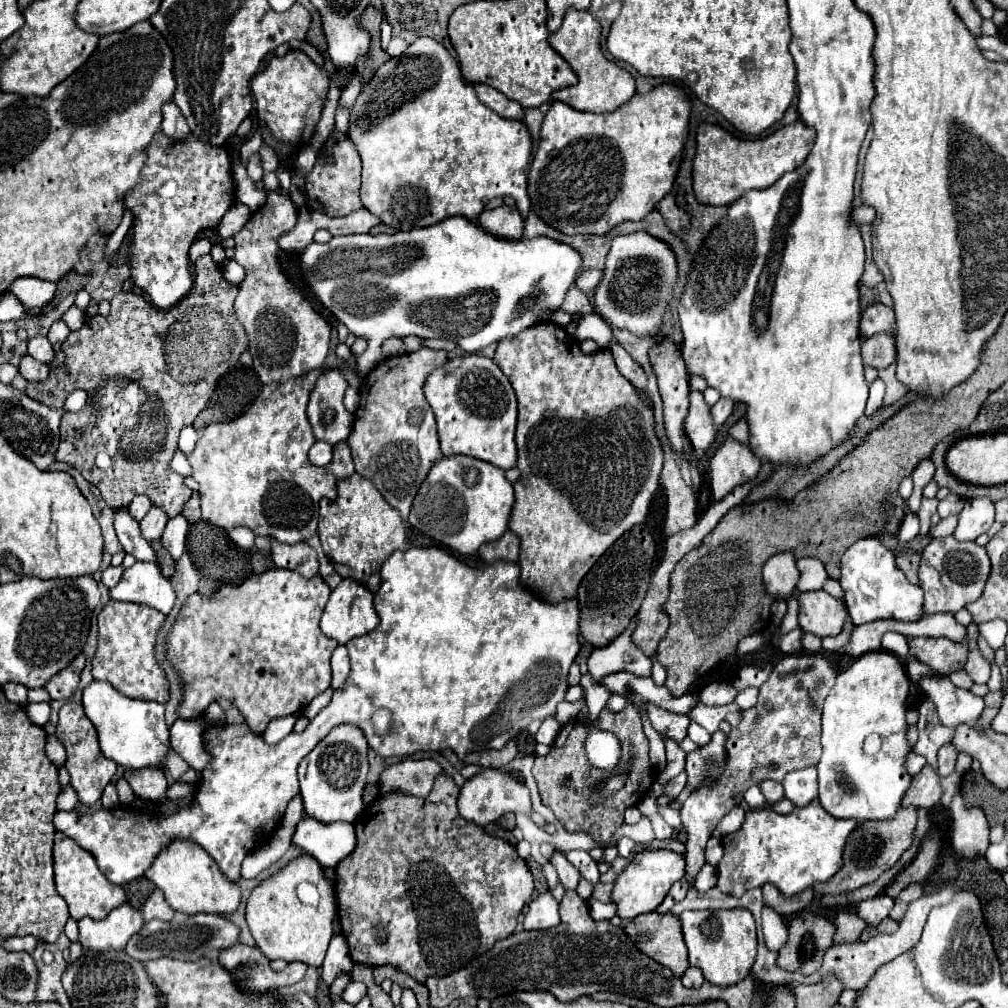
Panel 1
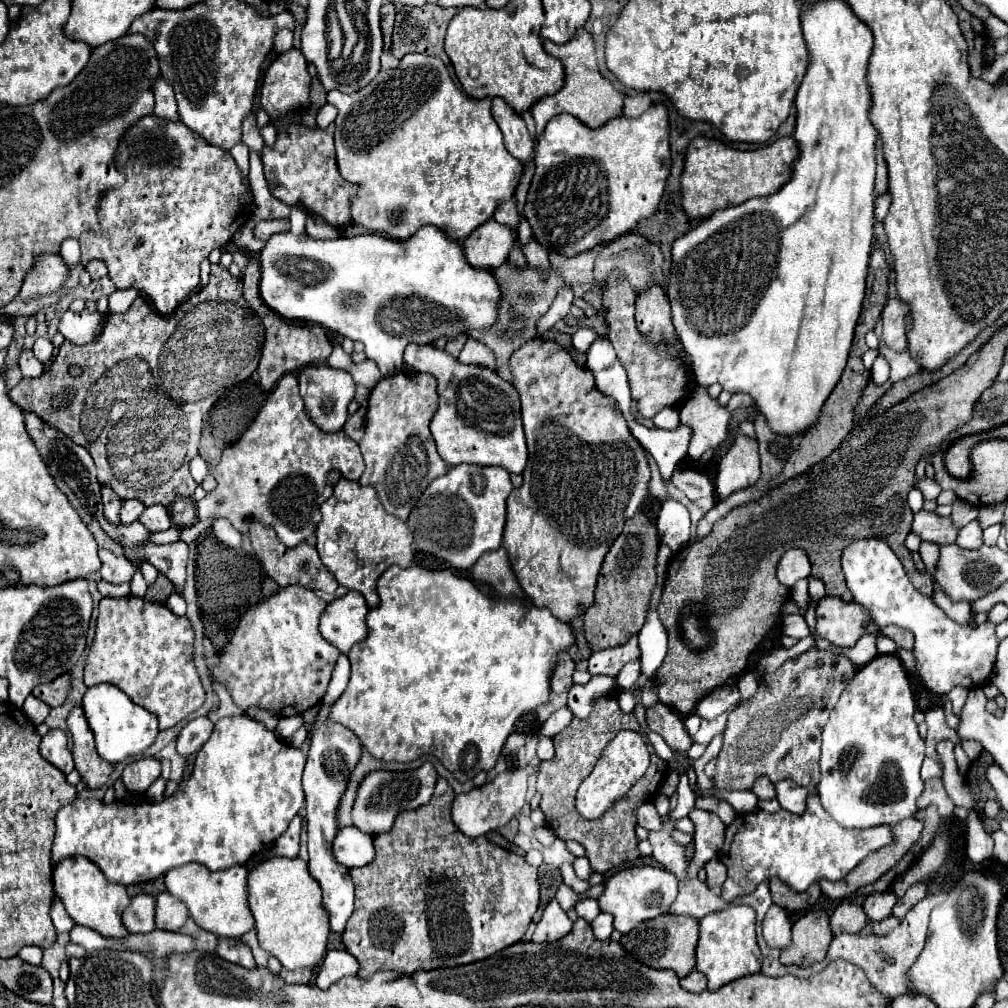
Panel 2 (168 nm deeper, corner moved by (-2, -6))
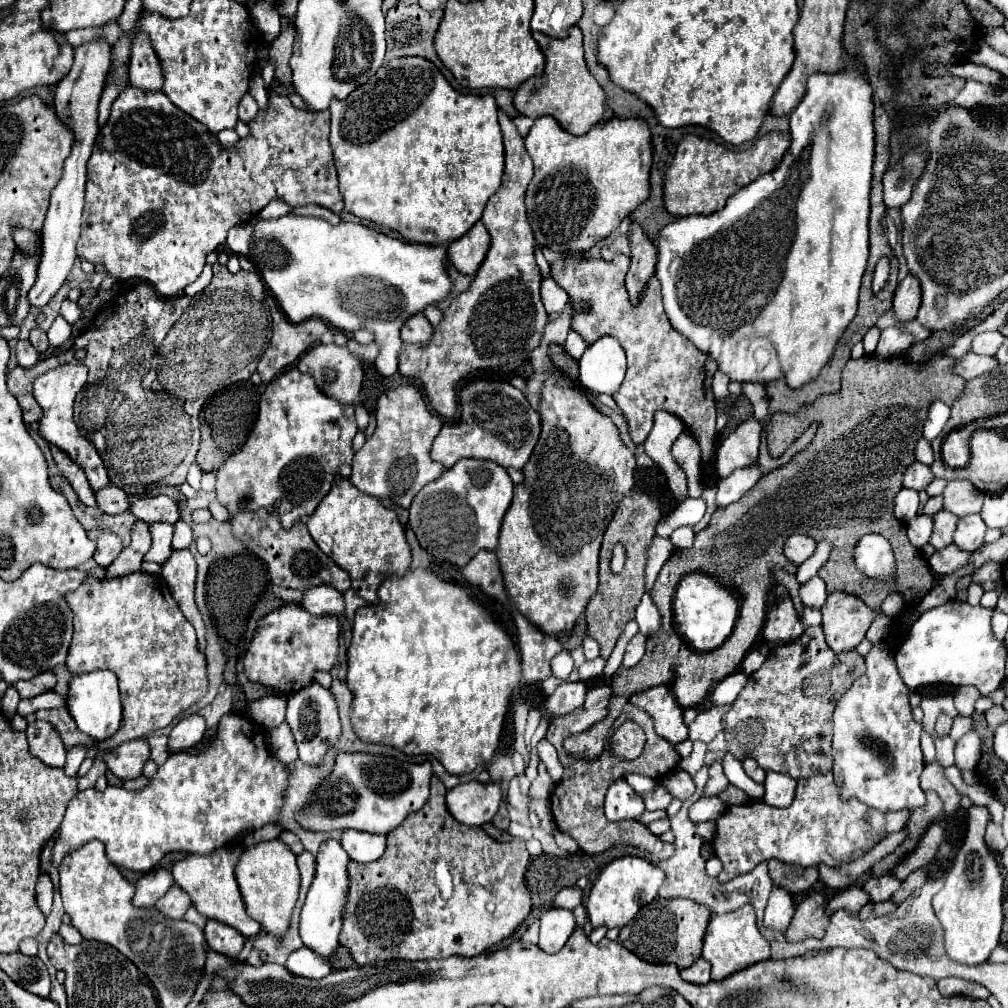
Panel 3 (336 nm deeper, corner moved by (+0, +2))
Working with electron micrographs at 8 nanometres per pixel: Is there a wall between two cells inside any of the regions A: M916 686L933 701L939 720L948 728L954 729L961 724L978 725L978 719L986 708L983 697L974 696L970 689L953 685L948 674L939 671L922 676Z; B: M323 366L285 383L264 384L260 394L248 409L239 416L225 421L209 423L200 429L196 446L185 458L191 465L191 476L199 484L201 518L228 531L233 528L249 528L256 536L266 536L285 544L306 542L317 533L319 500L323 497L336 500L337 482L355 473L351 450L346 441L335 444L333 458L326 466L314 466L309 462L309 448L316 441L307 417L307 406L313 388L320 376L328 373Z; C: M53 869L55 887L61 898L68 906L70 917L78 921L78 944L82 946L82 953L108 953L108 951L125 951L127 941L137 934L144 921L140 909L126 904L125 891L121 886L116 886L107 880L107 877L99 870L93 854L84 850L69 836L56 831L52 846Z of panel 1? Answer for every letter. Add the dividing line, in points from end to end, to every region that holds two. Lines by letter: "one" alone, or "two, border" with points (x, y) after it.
A: one
B: one
C: two, border (125, 903), (115, 907), (105, 917), (100, 919), (85, 916), (77, 920)

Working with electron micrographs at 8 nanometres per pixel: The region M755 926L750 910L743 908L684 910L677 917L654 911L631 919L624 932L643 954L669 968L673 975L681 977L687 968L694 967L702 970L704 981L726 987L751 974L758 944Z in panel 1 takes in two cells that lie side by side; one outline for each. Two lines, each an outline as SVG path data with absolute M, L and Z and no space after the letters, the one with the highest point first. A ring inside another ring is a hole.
M684 910L677 916L688 951L690 967L702 970L704 981L717 986L734 986L746 976L757 954L756 922L750 910Z
M673 913L641 914L631 919L624 929L643 954L669 968L673 975L681 977L690 967L681 926Z

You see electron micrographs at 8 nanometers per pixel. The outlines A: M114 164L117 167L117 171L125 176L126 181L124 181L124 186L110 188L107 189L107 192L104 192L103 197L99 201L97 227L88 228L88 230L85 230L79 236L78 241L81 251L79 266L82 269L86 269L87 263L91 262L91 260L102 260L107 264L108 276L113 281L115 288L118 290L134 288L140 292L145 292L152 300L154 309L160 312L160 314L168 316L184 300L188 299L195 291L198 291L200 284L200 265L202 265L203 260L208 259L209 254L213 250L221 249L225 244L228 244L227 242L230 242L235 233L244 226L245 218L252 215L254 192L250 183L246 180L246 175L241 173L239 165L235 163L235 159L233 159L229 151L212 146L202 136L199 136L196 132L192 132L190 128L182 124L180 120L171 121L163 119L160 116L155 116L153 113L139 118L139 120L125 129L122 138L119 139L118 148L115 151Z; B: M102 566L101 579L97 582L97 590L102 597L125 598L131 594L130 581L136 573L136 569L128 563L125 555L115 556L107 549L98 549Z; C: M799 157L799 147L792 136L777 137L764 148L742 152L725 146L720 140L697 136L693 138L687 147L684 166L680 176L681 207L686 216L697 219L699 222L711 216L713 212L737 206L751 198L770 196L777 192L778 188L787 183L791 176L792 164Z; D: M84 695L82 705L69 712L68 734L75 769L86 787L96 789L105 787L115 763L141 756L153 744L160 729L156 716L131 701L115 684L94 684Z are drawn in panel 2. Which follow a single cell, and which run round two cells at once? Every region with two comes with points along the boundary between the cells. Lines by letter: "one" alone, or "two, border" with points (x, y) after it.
A: one
B: two, border (101, 579), (110, 583), (129, 582)
C: one
D: two, border (82, 705), (82, 712), (93, 736), (96, 752), (113, 765)

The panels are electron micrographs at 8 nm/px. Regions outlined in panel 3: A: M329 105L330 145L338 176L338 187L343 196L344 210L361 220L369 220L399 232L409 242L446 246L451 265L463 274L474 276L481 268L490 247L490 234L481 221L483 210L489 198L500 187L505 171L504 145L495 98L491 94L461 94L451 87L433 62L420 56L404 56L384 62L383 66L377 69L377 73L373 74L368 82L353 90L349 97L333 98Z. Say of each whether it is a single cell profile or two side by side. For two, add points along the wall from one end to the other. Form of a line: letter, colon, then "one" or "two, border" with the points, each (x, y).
A: two, border (480, 219), (464, 234), (453, 239), (446, 247)

